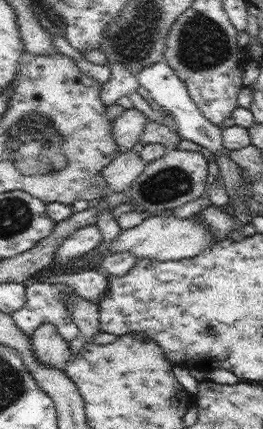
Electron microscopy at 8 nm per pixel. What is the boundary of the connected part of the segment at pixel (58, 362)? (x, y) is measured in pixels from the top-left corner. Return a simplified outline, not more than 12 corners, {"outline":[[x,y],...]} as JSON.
{"outline":[[54,323],[30,338],[40,362],[65,371],[72,353]]}

